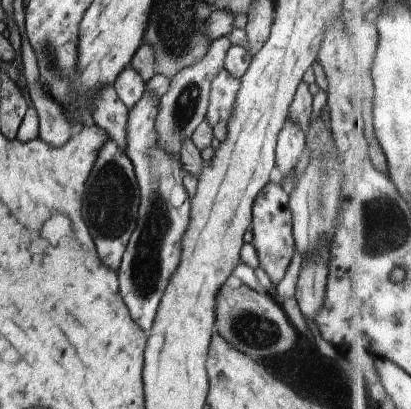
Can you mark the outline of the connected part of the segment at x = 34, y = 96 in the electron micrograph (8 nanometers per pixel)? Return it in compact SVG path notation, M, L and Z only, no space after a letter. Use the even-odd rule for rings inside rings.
M28 37L22 39L21 46L20 54L22 54L22 64L24 64L26 88L28 88L28 94L39 118L39 138L54 148L60 148L71 139L70 122L66 120L64 112L43 89L36 55L28 42Z

